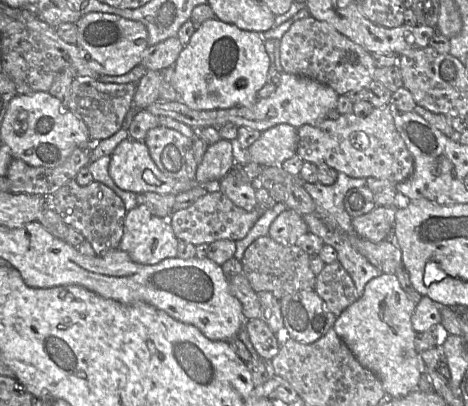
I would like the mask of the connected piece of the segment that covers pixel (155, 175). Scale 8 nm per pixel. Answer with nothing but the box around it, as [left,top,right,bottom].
[109,138,199,195]

